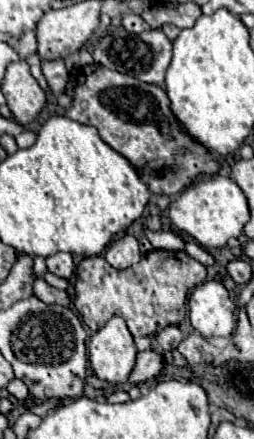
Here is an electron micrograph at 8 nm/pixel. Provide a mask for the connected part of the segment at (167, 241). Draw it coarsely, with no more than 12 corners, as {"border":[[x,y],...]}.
{"border":[[171,232],[144,234],[155,249],[183,251],[184,241]]}

